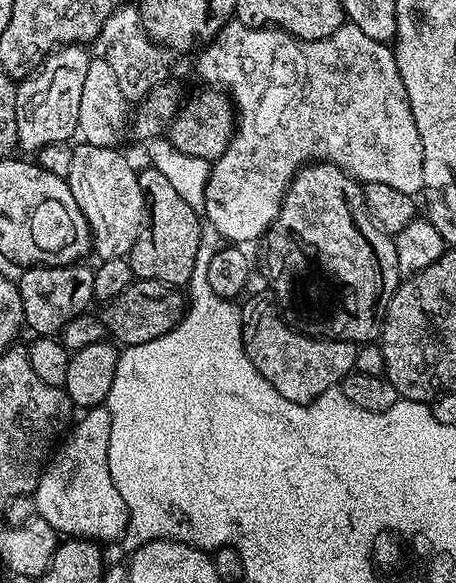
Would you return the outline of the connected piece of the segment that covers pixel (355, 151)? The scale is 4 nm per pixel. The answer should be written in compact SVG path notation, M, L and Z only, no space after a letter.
M234 18L231 19L230 23L223 26L214 36L214 39L209 41L198 54L199 78L207 80L210 83L207 85L217 86L229 93L236 109L234 137L230 140L230 144L224 150L221 158L213 161L206 184L204 216L209 227L218 231L223 241L234 246L249 245L249 240L261 241L270 231L274 219L280 214L282 199L294 175L298 173L299 168L305 168L311 161L332 163L338 168L342 168L349 176L353 176L363 185L372 182L384 182L384 186L393 186L395 190L404 190L404 194L412 197L417 197L422 192L424 146L420 138L420 130L416 130L416 118L412 118L412 106L408 102L406 87L404 82L400 82L400 70L396 70L394 49L389 43L376 38L368 38L368 34L364 34L364 30L360 30L360 26L349 22L344 22L335 32L328 34L328 38L301 40L299 36L294 36L291 32L284 31L283 28L273 26L249 28Z

